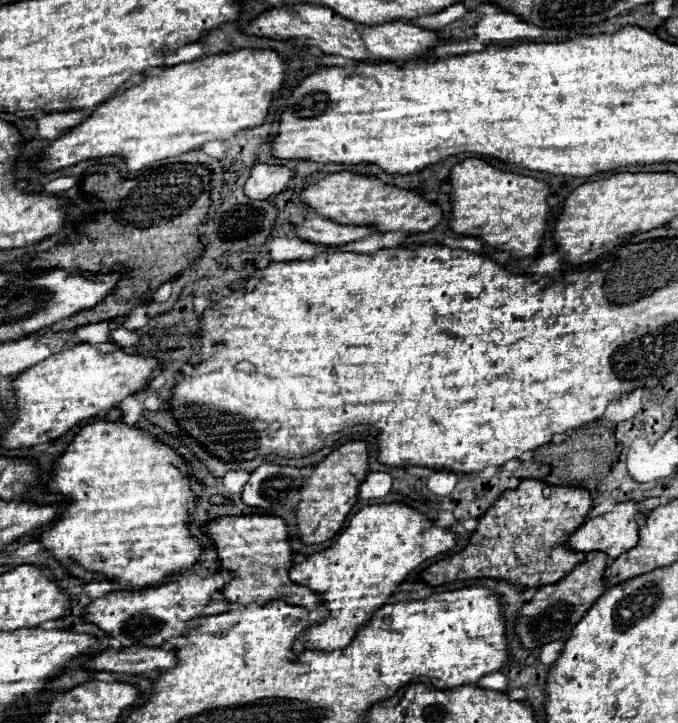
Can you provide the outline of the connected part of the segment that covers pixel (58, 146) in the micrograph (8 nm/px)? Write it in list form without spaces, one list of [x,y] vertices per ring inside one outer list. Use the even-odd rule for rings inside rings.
[[[240,48],[234,52],[202,56],[198,60],[182,62],[172,68],[162,68],[160,74],[146,76],[140,84],[116,94],[112,100],[106,100],[90,114],[90,118],[86,118],[86,122],[82,122],[72,132],[54,140],[46,148],[46,154],[38,164],[38,168],[42,172],[52,172],[78,164],[82,160],[118,154],[126,160],[128,172],[138,172],[144,166],[150,166],[164,158],[196,150],[210,140],[228,140],[238,132],[252,130],[264,124],[270,104],[274,102],[274,96],[282,88],[286,70],[288,70],[288,60],[270,48],[264,50]]]

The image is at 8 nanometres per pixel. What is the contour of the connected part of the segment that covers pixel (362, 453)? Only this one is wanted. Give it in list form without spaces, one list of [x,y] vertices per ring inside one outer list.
[[[350,440],[316,464],[314,474],[304,480],[302,500],[298,504],[298,532],[304,544],[322,544],[334,538],[358,500],[360,484],[368,474],[368,442]]]

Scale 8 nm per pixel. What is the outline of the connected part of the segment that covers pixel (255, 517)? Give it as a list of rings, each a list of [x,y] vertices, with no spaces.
[[[250,514],[236,518],[222,516],[212,520],[206,532],[218,548],[218,558],[222,566],[234,574],[232,582],[222,588],[222,594],[230,602],[248,606],[248,604],[266,604],[270,600],[282,598],[290,604],[300,604],[306,608],[324,606],[322,596],[316,596],[318,592],[312,592],[310,588],[292,582],[288,576],[294,564],[292,560],[294,552],[290,546],[286,522],[280,516],[272,516],[272,514]]]

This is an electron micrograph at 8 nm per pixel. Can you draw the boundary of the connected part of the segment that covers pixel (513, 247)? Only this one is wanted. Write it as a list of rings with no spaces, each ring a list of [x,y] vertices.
[[[478,156],[456,164],[450,172],[450,180],[454,186],[450,228],[456,234],[476,236],[494,248],[510,250],[518,258],[530,256],[540,248],[550,218],[550,186],[546,182],[506,172]]]

